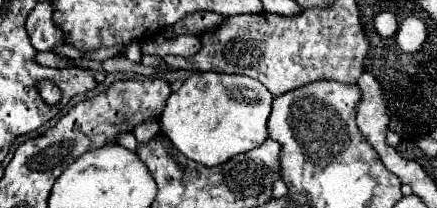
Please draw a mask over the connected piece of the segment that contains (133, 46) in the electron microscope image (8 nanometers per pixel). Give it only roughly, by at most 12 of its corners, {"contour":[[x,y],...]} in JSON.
{"contour":[[141,41],[127,43],[125,57],[133,63],[141,61]]}

